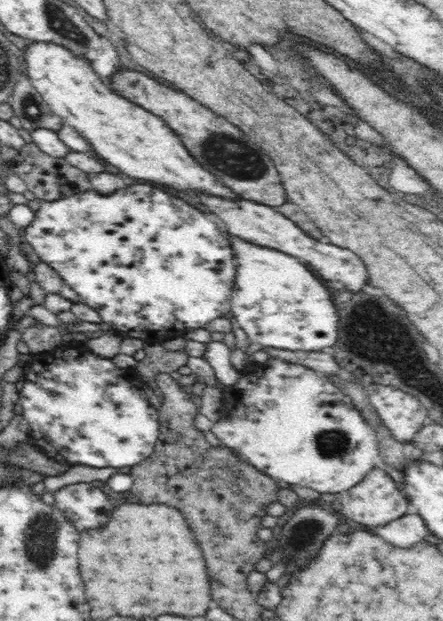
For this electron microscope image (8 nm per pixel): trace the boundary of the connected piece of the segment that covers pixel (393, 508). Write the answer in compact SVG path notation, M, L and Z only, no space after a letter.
M374 468L370 470L364 480L360 480L360 484L356 484L354 488L350 488L348 492L340 492L334 496L336 500L340 500L340 516L344 516L350 524L356 522L356 528L380 528L386 524L392 524L394 520L406 516L408 512L408 498L404 496L404 492L398 488L398 484L386 474L384 468Z

